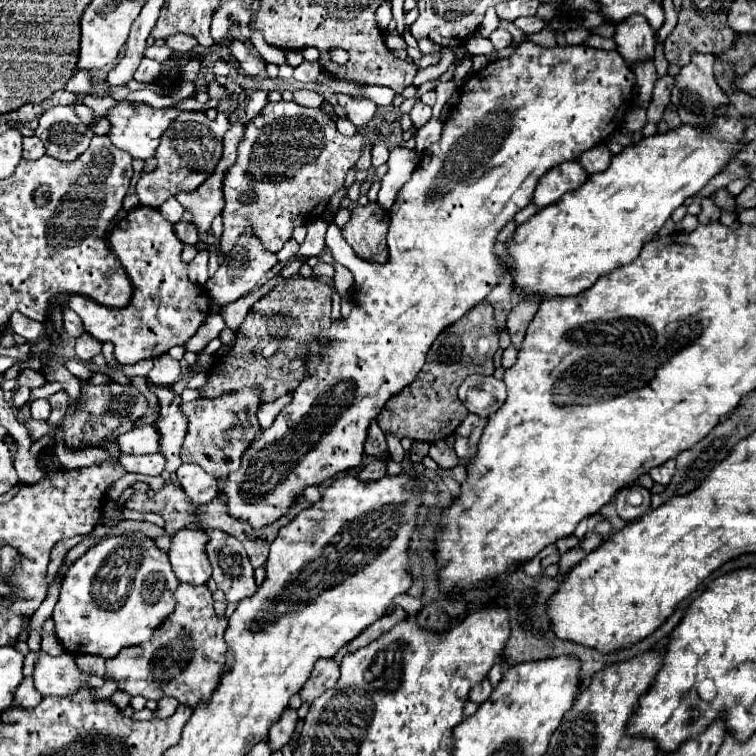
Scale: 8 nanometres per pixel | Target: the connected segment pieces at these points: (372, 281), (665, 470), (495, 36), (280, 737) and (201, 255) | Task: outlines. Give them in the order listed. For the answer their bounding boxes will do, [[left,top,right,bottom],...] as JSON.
[[223,41,635,529],[649,459,675,485],[489,29,511,49],[269,707,297,751],[189,249,209,285]]

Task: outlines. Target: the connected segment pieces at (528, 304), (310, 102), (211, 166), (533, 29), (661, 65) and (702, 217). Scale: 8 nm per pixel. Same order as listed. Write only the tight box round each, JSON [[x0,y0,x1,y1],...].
[[507,295,539,349],[293,89,323,107],[137,111,229,209],[513,17,543,35],[654,42,669,77],[699,197,719,223]]

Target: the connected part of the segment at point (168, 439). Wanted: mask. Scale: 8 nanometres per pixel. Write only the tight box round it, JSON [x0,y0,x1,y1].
[145,377,187,471]

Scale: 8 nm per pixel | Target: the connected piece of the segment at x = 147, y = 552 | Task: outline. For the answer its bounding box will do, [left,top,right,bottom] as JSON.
[53,531,179,657]

